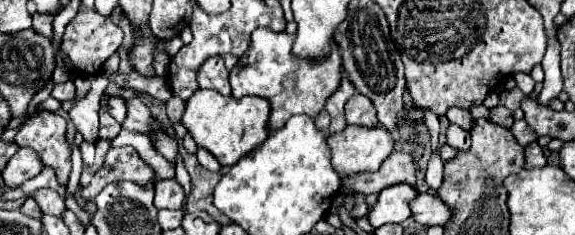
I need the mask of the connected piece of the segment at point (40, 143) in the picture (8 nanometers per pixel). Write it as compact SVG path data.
M42 110L28 118L16 134L18 146L28 146L36 152L42 166L56 170L60 184L68 184L70 178L70 146L66 142L66 120L54 112Z

